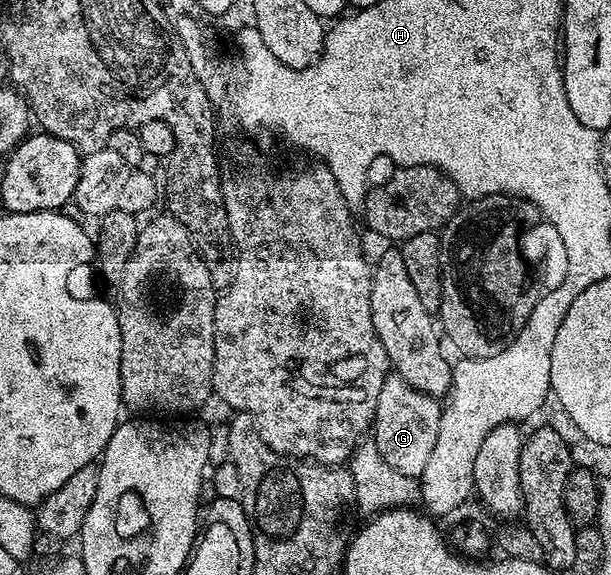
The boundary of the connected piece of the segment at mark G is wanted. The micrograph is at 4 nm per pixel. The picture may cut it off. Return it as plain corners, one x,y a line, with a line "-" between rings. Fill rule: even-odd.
388,376
382,381
378,399
374,405
372,419
372,441
374,447
404,476
421,479
424,464
428,464
428,456
432,456
432,448
436,448
436,432
442,419
442,406
439,399
428,396
397,376

